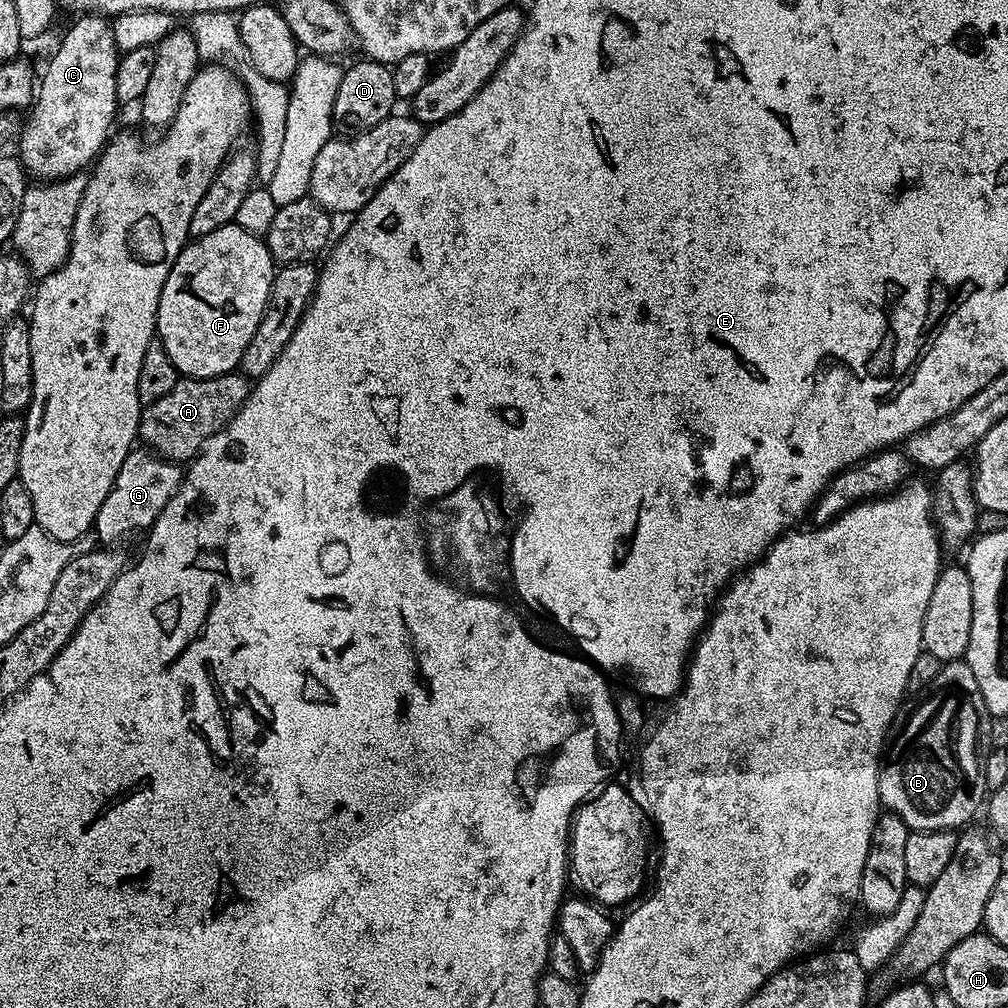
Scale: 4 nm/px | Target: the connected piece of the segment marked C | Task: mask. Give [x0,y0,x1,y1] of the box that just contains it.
[18,14,120,182]

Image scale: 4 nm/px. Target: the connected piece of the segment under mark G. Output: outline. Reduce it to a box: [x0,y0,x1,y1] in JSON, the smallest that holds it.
[94,447,182,546]

